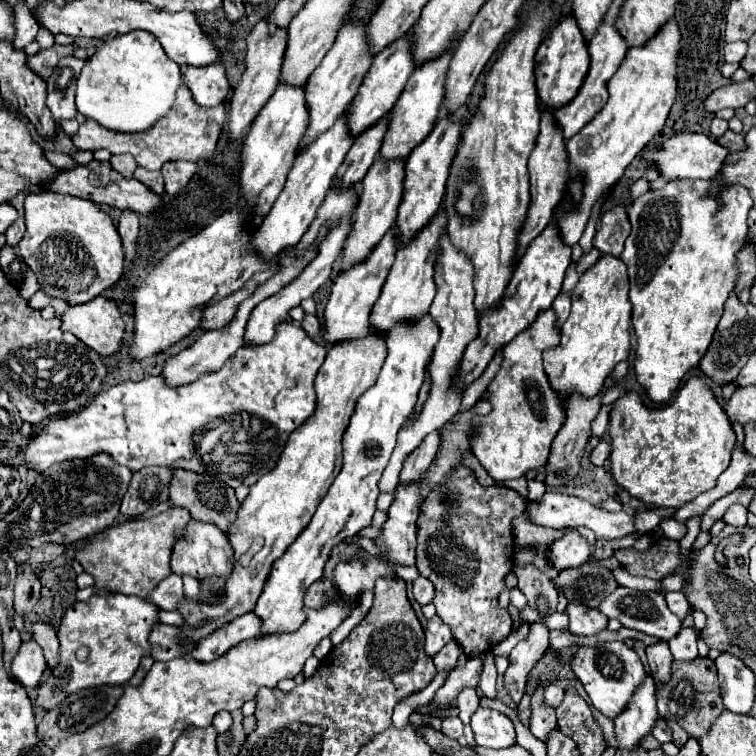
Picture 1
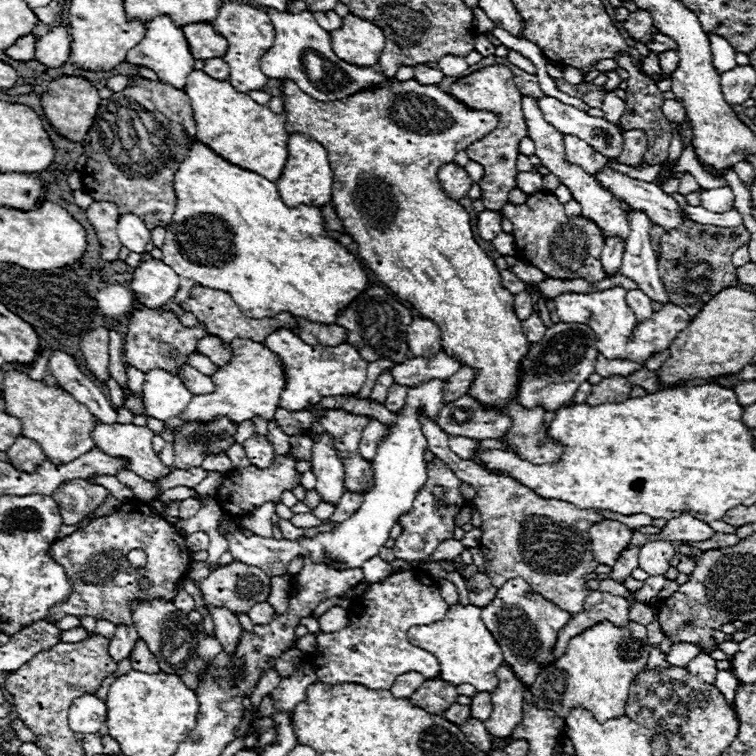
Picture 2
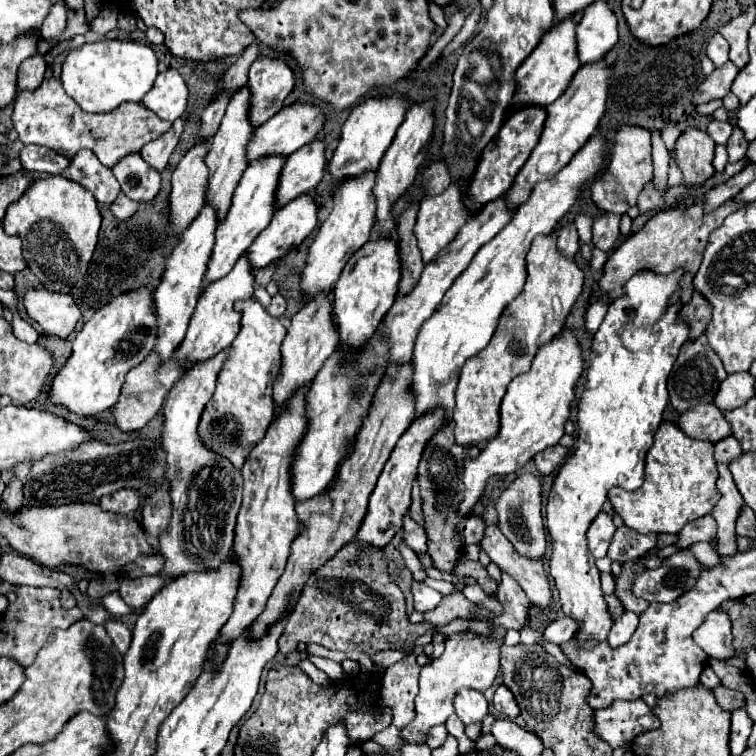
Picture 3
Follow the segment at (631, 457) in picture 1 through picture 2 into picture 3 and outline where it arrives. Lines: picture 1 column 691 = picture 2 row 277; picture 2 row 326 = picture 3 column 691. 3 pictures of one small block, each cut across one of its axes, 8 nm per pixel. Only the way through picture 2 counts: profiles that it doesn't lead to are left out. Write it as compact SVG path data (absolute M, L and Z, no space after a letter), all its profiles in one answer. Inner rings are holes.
M664 422L646 456L644 484L634 492L612 488L608 498L628 528L640 534L678 534L684 524L710 514L720 498L720 492L716 492L714 444L692 440L674 422Z

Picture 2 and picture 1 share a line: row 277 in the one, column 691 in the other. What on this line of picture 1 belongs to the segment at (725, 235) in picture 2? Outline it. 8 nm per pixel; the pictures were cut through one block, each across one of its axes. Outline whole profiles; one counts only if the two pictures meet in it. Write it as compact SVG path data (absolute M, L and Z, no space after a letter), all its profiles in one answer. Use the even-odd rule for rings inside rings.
M694 658L688 662L674 662L672 664L672 676L668 682L656 686L658 696L658 712L664 720L678 722L692 738L702 738L714 720L724 710L722 698L720 698L720 686L714 662L710 658Z

